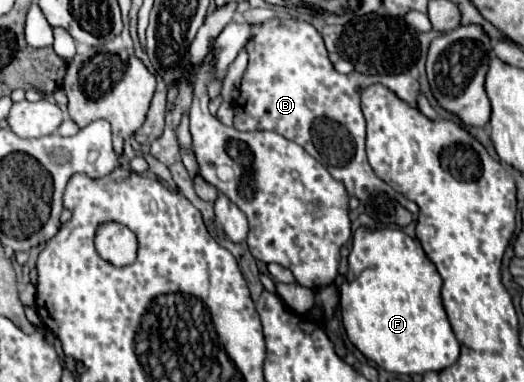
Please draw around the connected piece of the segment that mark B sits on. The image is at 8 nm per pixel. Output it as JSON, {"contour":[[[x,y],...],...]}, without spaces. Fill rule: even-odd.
{"contour":[[[269,19],[253,27],[253,37],[247,43],[249,65],[241,79],[239,97],[233,105],[235,127],[239,131],[277,131],[301,145],[311,157],[315,157],[335,179],[343,181],[349,195],[367,199],[375,191],[383,191],[395,197],[415,217],[419,207],[393,191],[385,181],[375,177],[363,151],[365,119],[359,107],[359,91],[373,83],[379,83],[397,93],[405,103],[417,107],[419,81],[411,75],[341,75],[335,71],[327,57],[327,49],[321,33],[305,21],[297,19]]]}

